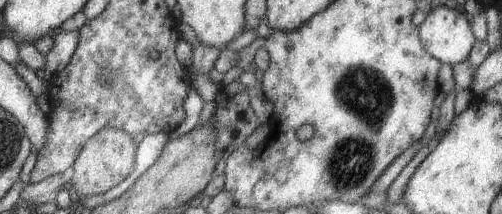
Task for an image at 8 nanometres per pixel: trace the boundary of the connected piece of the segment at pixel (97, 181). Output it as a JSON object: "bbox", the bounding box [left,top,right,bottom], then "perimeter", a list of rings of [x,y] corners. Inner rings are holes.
{"bbox":[70,128,137,196],"perimeter":[[[102,128],[83,145],[73,165],[70,181],[75,191],[82,196],[106,193],[122,180],[125,180],[135,168],[135,151],[137,143],[128,132],[116,128]]]}

